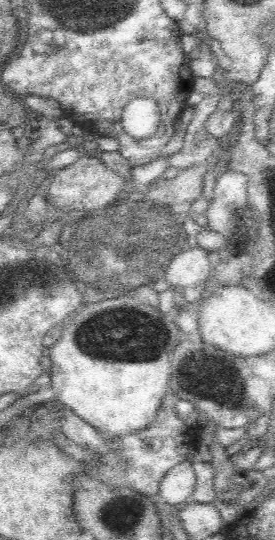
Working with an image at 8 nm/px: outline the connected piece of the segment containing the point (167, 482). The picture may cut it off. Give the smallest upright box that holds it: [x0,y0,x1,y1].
[158,459,197,504]

